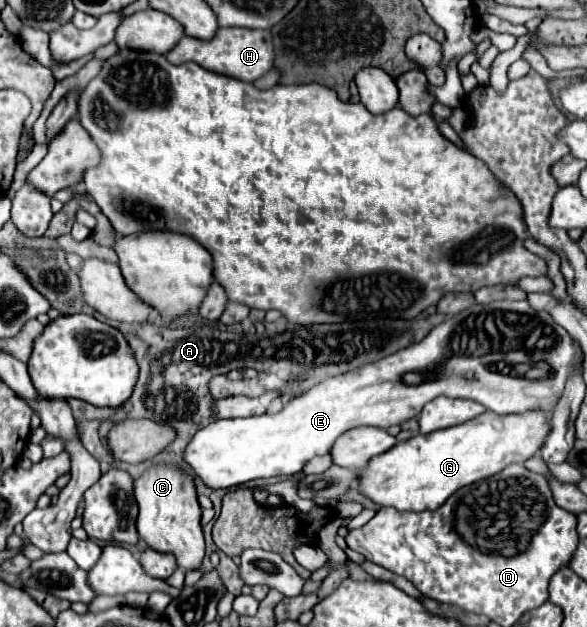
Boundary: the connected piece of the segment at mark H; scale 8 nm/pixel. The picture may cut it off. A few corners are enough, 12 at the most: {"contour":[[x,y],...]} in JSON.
{"contour":[[268,30],[184,36],[166,58],[244,82],[274,66]]}

